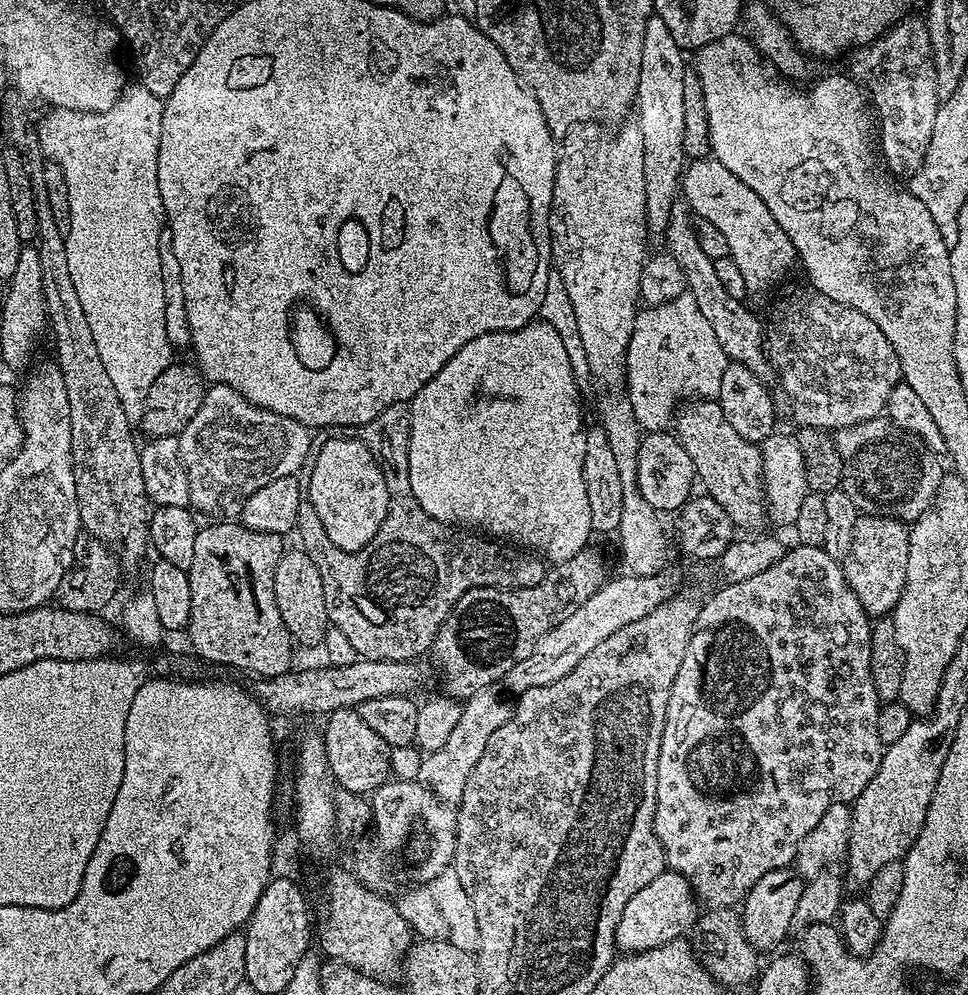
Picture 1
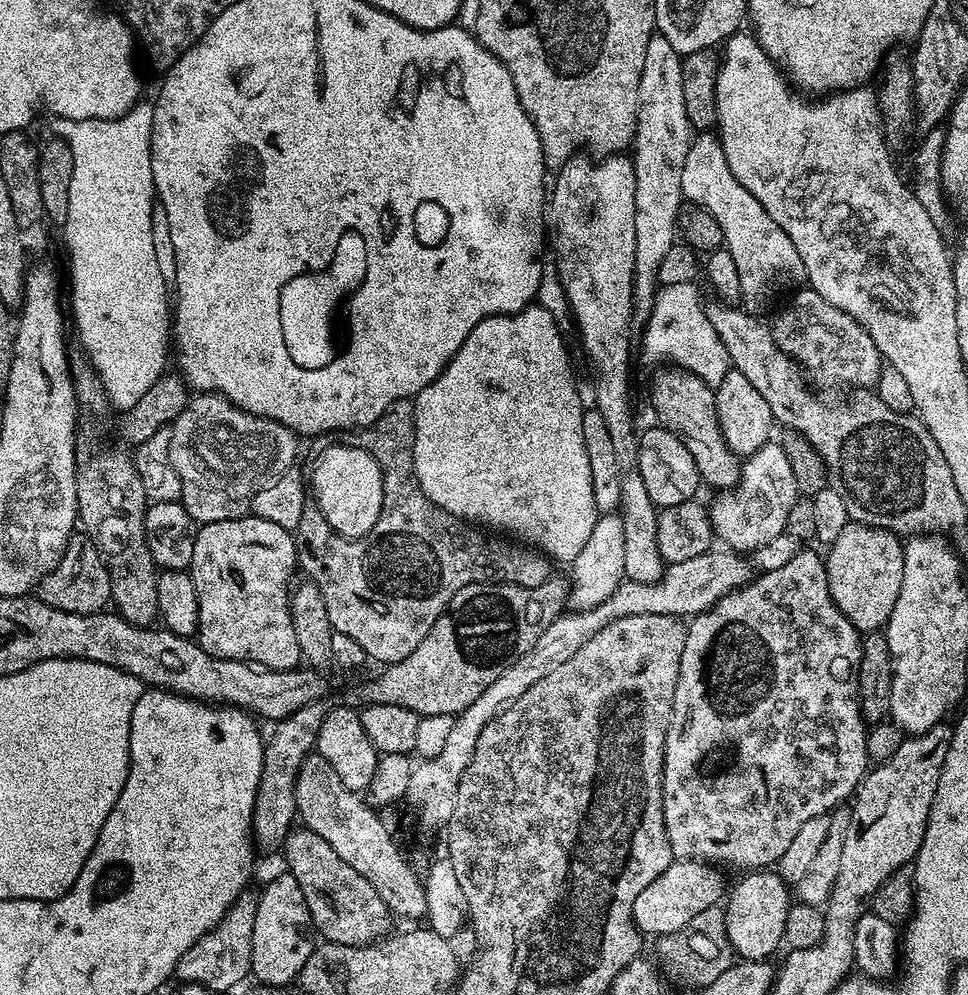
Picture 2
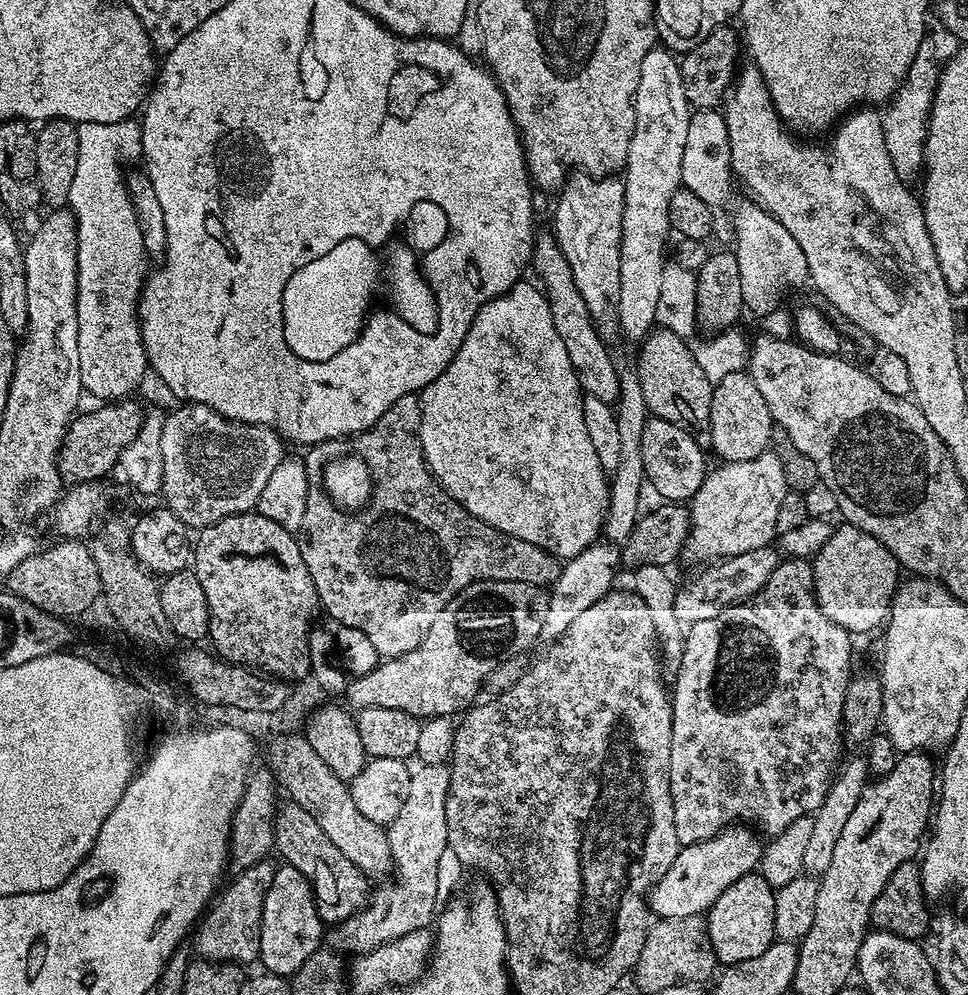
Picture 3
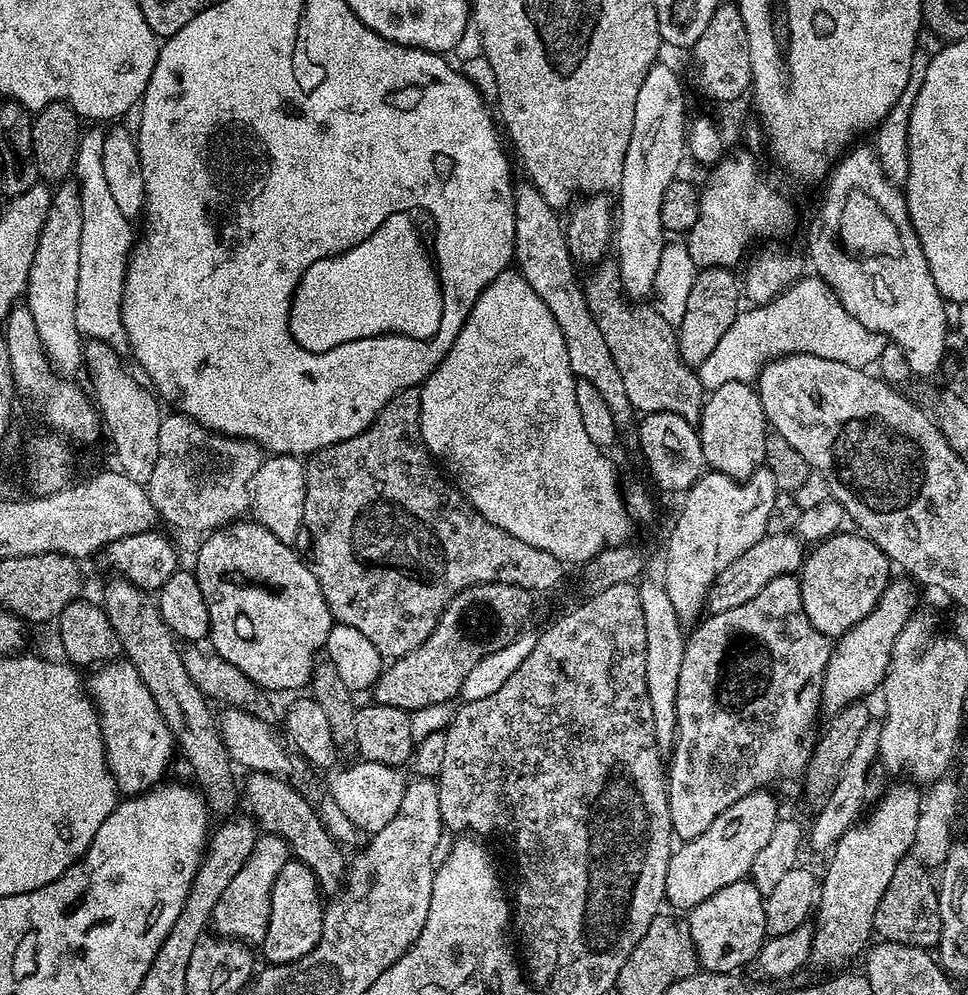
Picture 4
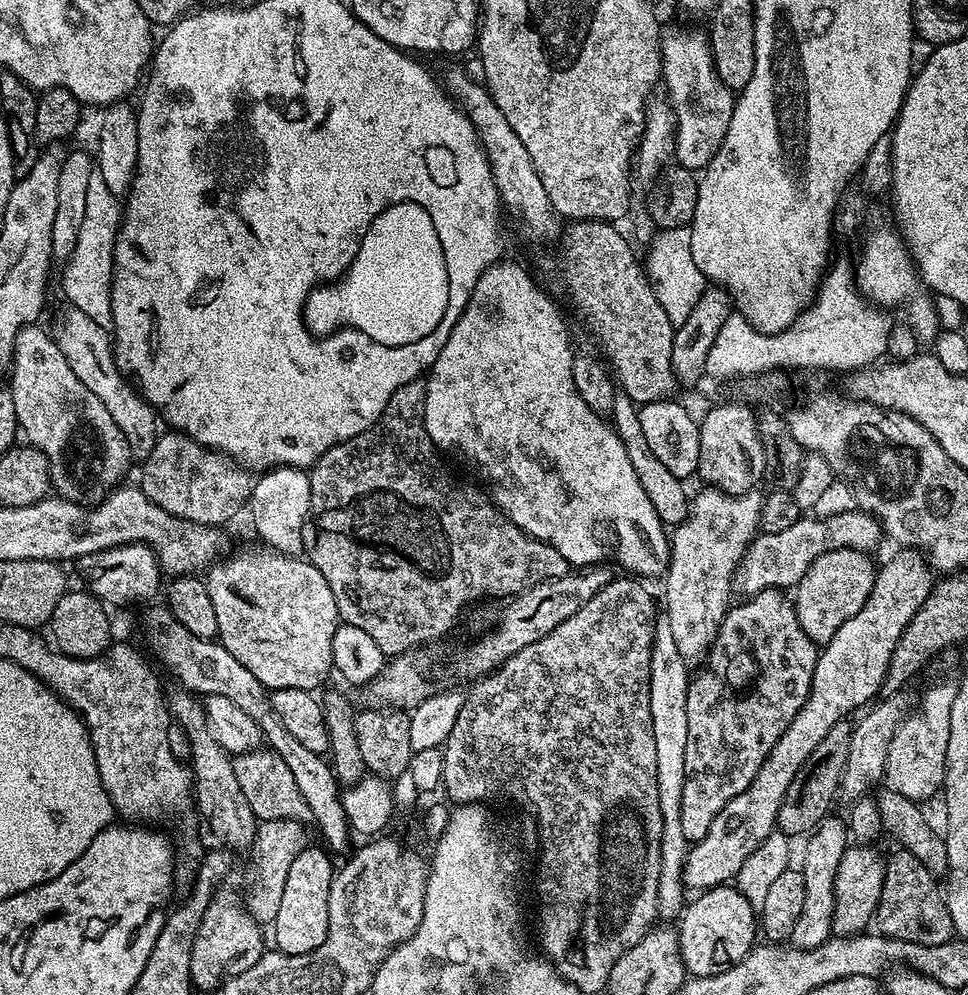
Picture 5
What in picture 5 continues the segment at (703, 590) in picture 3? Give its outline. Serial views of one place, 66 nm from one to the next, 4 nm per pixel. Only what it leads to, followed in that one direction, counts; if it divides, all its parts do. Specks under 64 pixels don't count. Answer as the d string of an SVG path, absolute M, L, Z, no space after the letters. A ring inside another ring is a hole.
M845 510L836 516L823 518L802 518L794 522L794 526L778 530L778 534L760 532L753 537L740 564L735 568L735 591L741 592L741 597L747 598L756 596L767 588L795 589L814 558L839 548L868 552L879 540L882 540L882 526L871 514L859 510Z

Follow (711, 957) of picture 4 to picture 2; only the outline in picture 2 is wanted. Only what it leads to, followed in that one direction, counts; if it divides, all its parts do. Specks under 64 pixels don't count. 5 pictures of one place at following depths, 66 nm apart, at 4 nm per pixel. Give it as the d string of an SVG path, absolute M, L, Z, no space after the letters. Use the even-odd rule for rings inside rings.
M748 870L743 873L744 876L732 888L732 893L727 893L724 909L724 925L728 941L732 947L733 953L737 957L745 960L763 960L767 961L768 956L776 952L776 947L784 944L785 920L788 917L788 910L794 903L793 893L790 891L790 885L781 878L779 871L776 870Z

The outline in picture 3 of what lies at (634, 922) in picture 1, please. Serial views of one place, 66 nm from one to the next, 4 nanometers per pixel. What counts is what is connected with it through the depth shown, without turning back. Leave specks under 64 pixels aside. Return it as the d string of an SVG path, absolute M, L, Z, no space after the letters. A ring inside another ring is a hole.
M737 822L728 825L709 839L700 840L697 844L683 845L673 865L649 892L651 913L667 920L703 915L717 901L723 890L728 889L738 878L757 869L764 849L763 843L760 844L757 837L759 838L759 835L749 825Z

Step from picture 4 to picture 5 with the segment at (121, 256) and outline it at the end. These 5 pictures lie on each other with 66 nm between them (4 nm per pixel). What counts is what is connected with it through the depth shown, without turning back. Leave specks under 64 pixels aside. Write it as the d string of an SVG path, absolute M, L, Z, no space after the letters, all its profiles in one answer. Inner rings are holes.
M92 175L90 187L86 189L86 214L82 217L82 228L78 230L78 242L63 265L64 277L60 282L71 307L82 310L86 318L94 318L94 322L105 326L112 322L112 263L121 223L121 201L110 192L100 175Z

